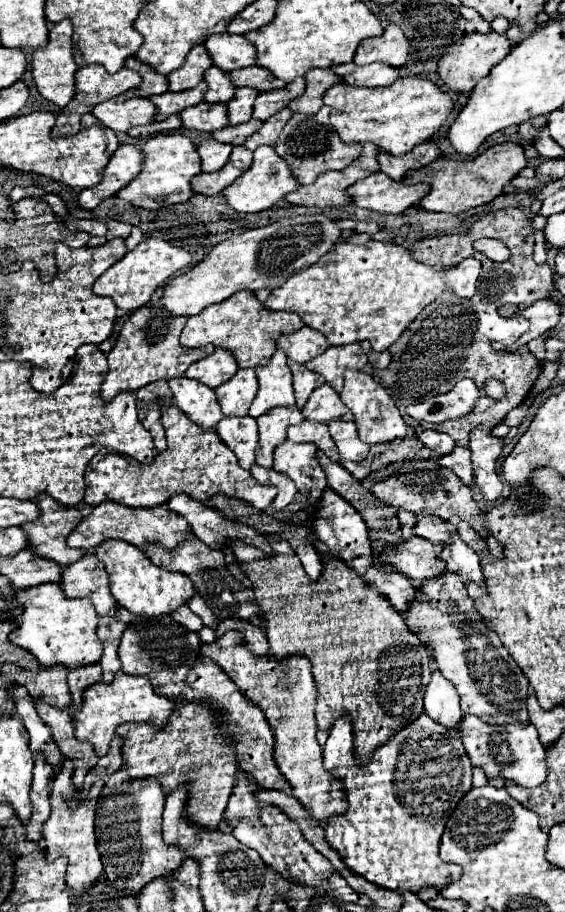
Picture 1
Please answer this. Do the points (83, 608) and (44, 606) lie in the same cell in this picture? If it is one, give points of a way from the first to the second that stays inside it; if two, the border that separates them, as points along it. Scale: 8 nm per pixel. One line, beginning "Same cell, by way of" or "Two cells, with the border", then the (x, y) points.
Same cell, by way of (63, 605)

